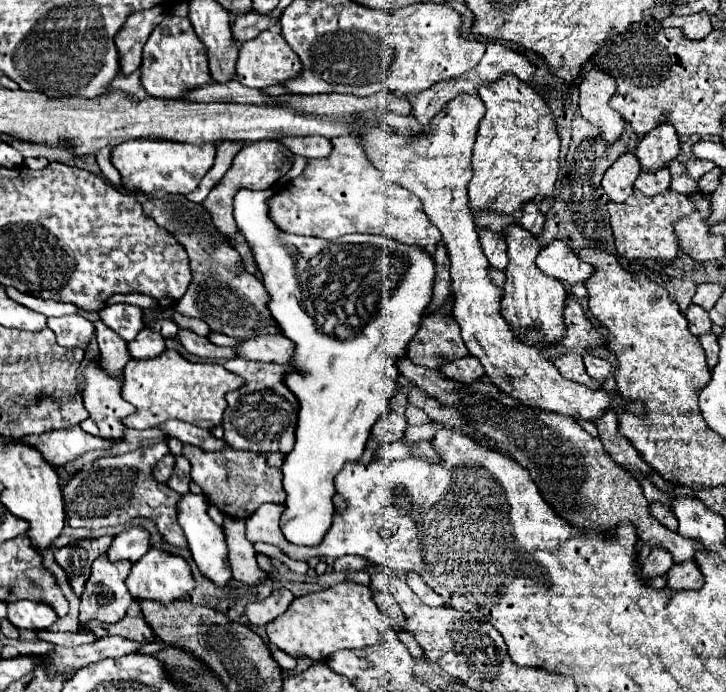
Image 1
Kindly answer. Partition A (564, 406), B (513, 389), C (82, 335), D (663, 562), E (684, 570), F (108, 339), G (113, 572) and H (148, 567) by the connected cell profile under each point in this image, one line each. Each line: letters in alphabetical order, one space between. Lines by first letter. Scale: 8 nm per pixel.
A B
C
D
E
F
G
H

